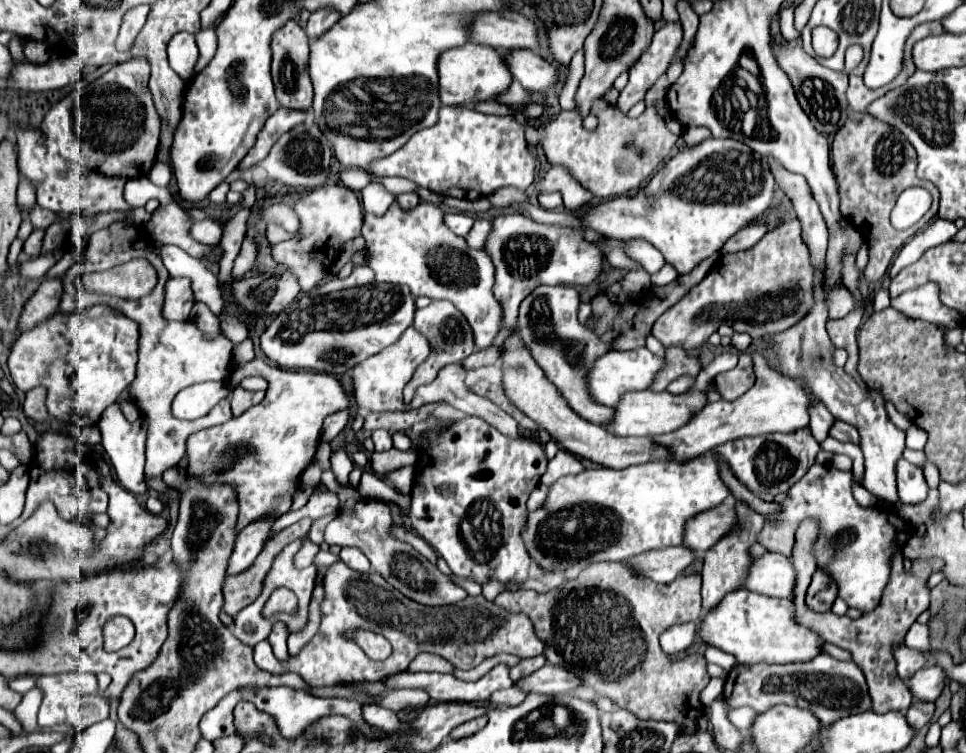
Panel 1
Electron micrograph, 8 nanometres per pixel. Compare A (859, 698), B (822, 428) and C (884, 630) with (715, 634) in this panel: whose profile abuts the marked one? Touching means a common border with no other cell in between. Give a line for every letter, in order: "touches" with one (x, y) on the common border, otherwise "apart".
A: touches (780, 663)
B: apart
C: touches (805, 624)

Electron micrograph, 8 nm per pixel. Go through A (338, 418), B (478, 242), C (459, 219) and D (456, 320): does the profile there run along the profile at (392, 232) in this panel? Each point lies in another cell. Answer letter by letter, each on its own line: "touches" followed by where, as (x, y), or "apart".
A: apart
B: touches (471, 246)
C: touches (450, 228)
D: touches (463, 315)

